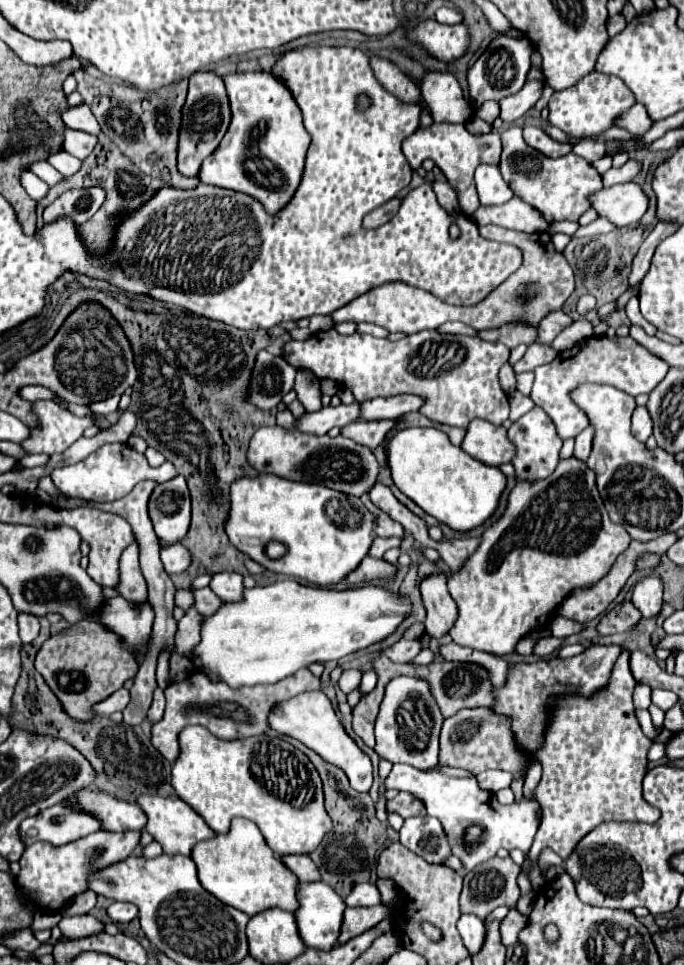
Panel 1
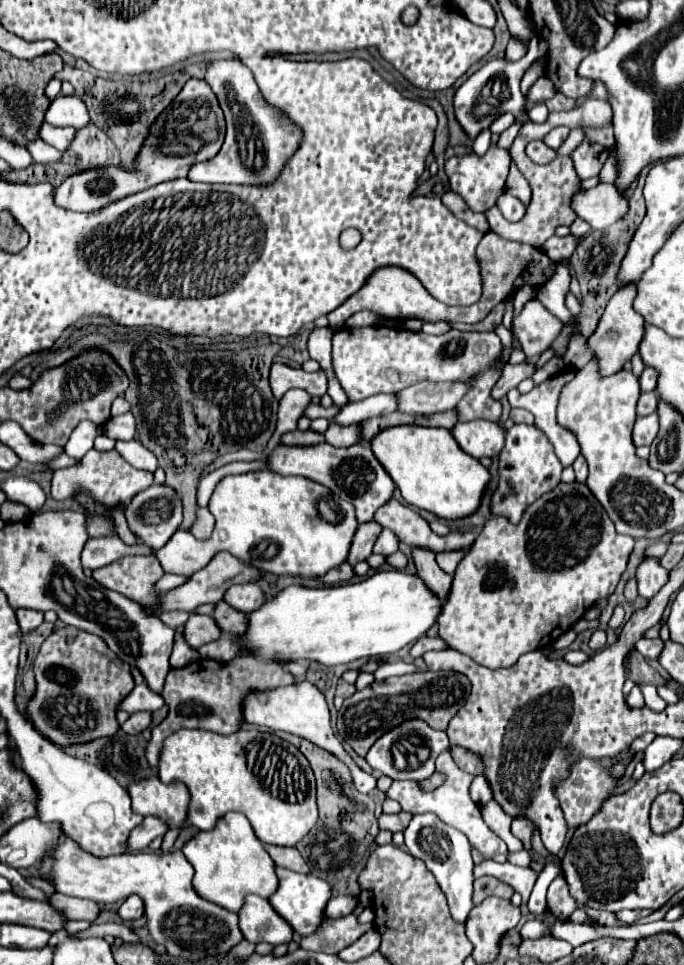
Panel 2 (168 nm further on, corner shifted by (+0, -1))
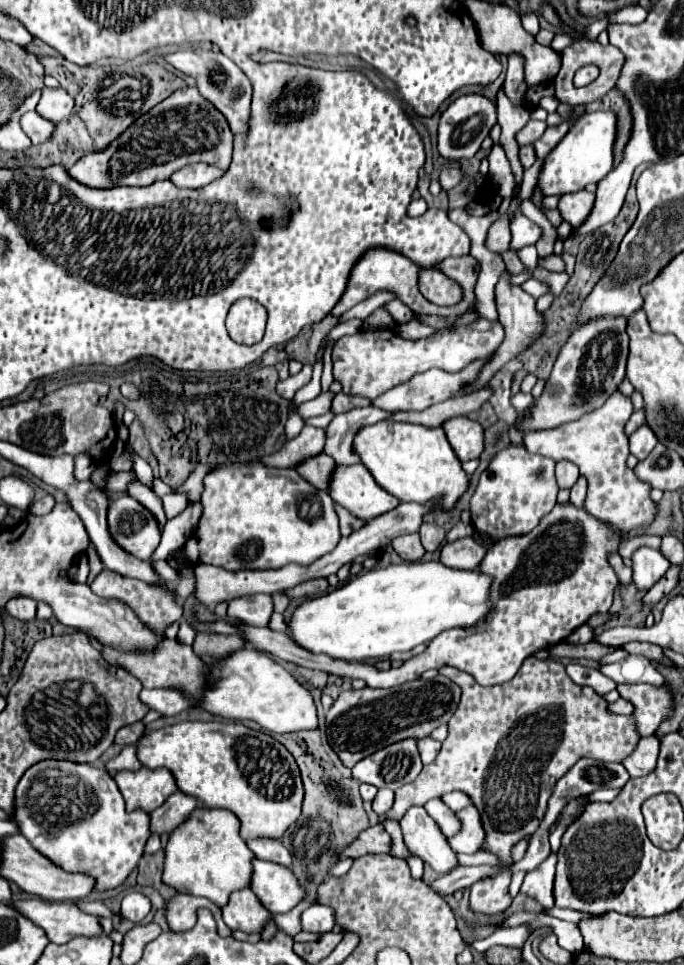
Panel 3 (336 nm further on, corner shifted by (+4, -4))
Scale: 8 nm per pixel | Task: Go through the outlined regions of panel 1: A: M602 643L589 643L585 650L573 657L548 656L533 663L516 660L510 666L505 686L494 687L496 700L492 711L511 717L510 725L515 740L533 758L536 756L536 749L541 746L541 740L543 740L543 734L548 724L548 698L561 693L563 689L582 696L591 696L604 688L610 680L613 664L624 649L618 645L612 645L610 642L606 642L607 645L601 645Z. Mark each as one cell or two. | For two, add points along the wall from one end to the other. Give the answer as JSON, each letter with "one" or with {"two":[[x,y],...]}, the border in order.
{"A":"one"}

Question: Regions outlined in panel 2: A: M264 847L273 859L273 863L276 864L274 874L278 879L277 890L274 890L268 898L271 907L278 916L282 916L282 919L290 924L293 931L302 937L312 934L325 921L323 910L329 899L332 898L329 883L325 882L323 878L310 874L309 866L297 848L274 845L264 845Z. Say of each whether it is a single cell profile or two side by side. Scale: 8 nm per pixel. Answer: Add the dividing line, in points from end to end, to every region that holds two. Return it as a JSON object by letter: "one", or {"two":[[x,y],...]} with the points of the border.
{"A":{"two":[[276,866],[280,865],[302,873],[309,873]]}}

